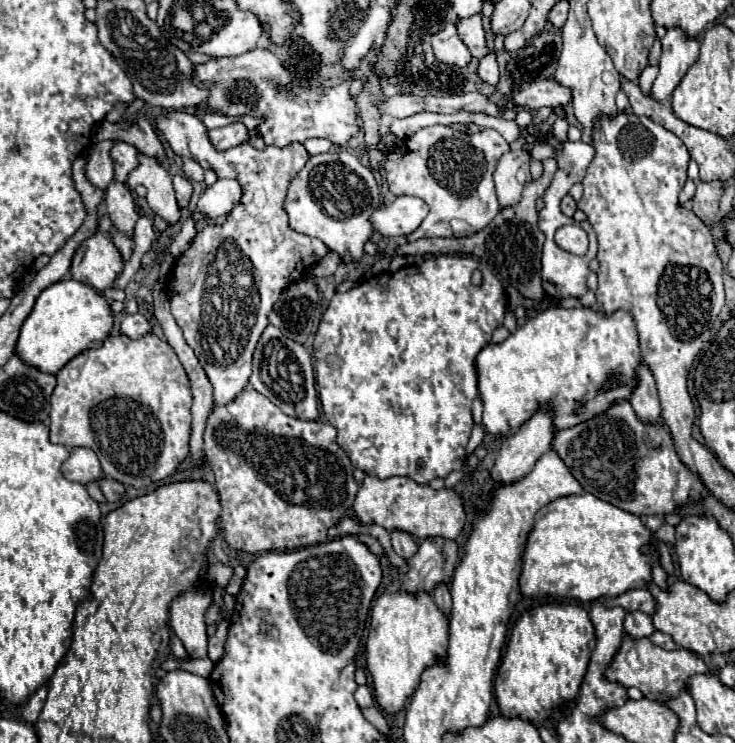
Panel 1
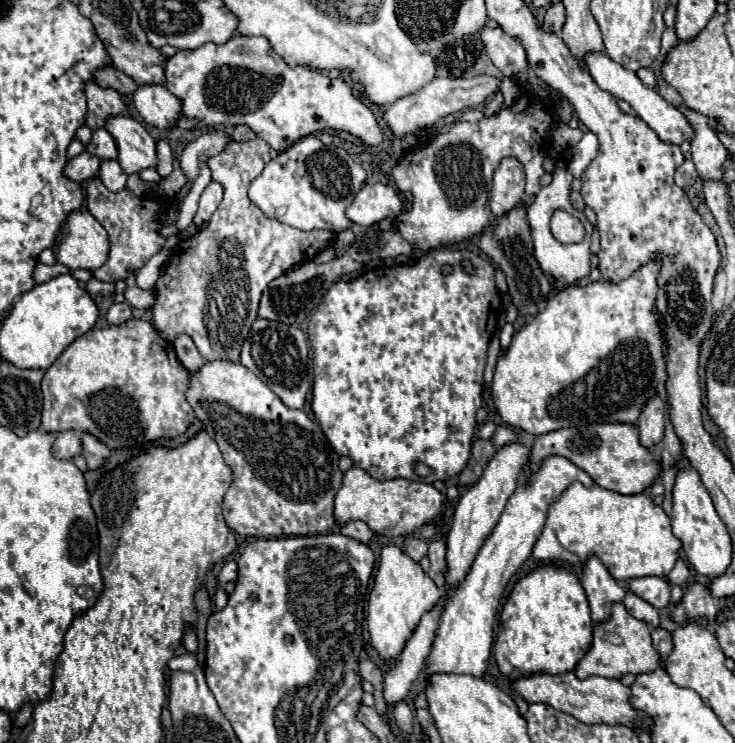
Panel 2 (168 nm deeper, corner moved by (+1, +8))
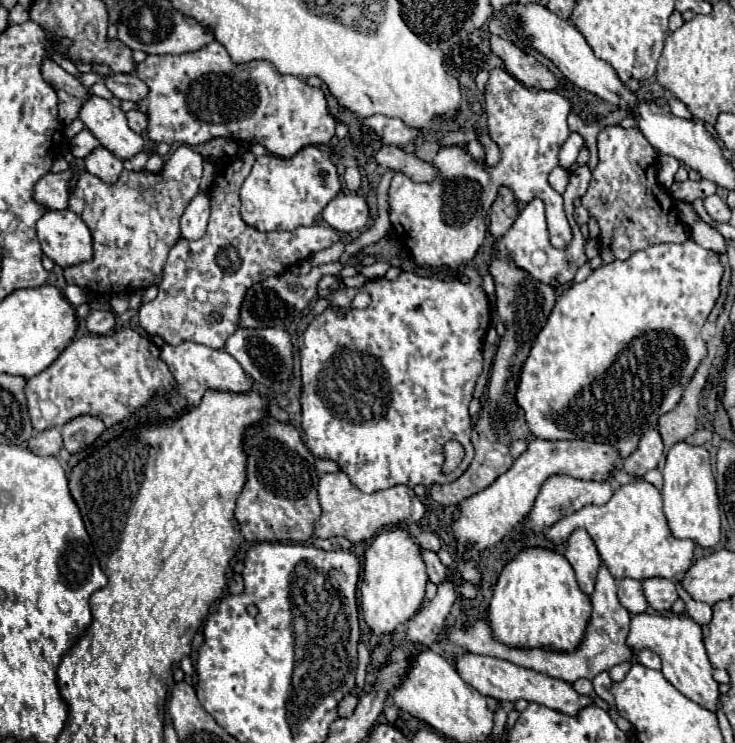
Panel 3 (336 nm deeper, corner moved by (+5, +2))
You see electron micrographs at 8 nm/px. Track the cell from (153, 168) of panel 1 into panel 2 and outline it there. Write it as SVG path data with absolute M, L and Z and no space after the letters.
M110 117L106 121L106 129L118 145L118 163L128 175L144 169L156 169L156 143L136 119Z

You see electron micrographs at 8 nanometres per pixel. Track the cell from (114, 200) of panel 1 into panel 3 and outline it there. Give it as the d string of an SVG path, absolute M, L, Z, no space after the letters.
M102 145L96 147L90 155L84 157L84 165L86 165L86 169L88 169L92 175L104 179L106 183L116 181L116 175L120 175L120 171L124 169L122 161L120 161L116 155L112 155L112 153L110 153L106 147L102 147Z

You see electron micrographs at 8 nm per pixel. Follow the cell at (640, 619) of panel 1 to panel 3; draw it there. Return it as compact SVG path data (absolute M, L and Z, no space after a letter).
M630 577L620 579L618 581L618 599L632 615L644 613L648 609L648 601L642 591L642 581L638 581L638 579L630 579Z

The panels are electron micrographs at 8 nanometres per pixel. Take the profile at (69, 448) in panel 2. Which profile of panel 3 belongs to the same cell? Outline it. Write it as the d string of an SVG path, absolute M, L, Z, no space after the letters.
M58 427L44 429L26 441L26 447L36 455L56 455L62 449L62 433Z

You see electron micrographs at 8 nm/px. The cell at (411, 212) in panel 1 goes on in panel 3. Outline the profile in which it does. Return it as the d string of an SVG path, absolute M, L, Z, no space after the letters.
M356 193L338 195L322 209L322 219L340 233L362 229L368 217L370 217L368 203Z

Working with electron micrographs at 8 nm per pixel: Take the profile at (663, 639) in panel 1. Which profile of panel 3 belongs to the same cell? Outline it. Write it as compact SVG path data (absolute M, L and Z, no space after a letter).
M644 649L644 651L638 651L638 663L642 663L644 667L648 667L648 669L660 669L662 665L660 665L660 657L656 655L656 653L652 653L650 649Z

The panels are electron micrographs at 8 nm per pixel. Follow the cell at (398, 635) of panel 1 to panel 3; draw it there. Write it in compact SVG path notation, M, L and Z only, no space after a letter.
M400 527L380 531L374 537L374 541L368 545L368 549L364 551L364 575L362 575L360 595L362 595L362 613L364 613L364 621L368 623L368 627L376 635L390 635L398 625L412 619L424 599L426 583L428 583L426 565L422 561L420 545L414 541L414 537L406 529L400 529Z

